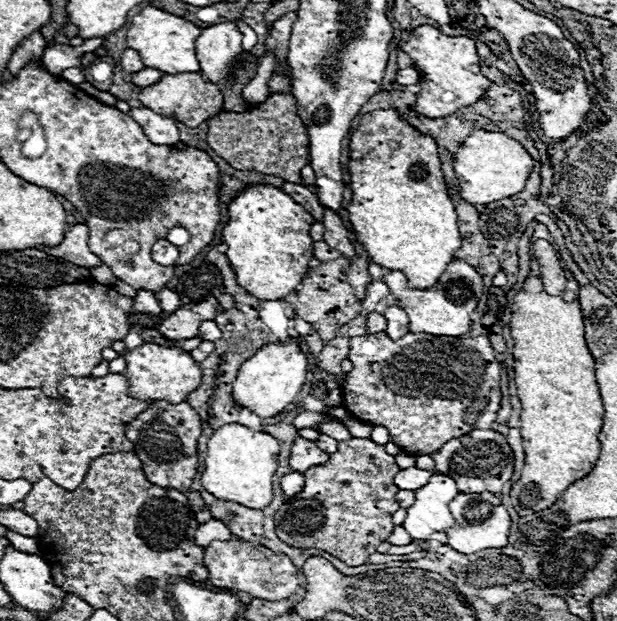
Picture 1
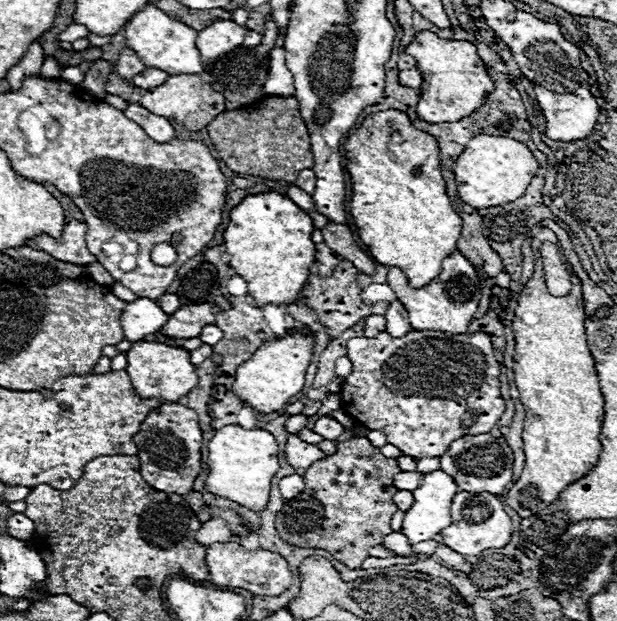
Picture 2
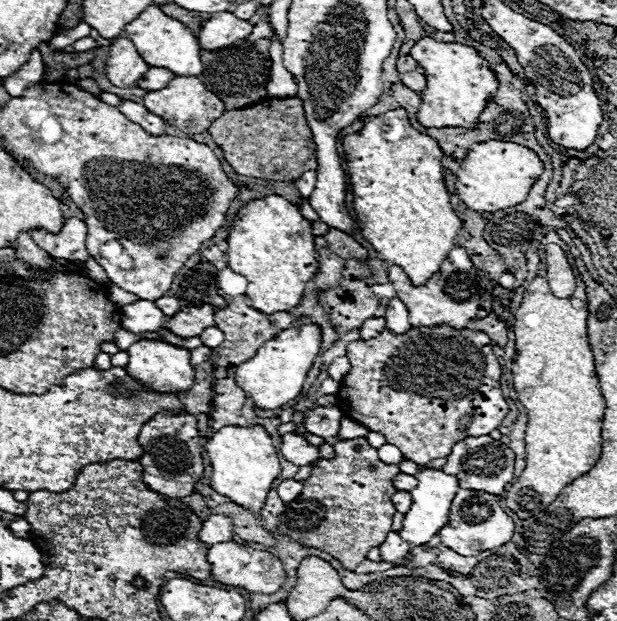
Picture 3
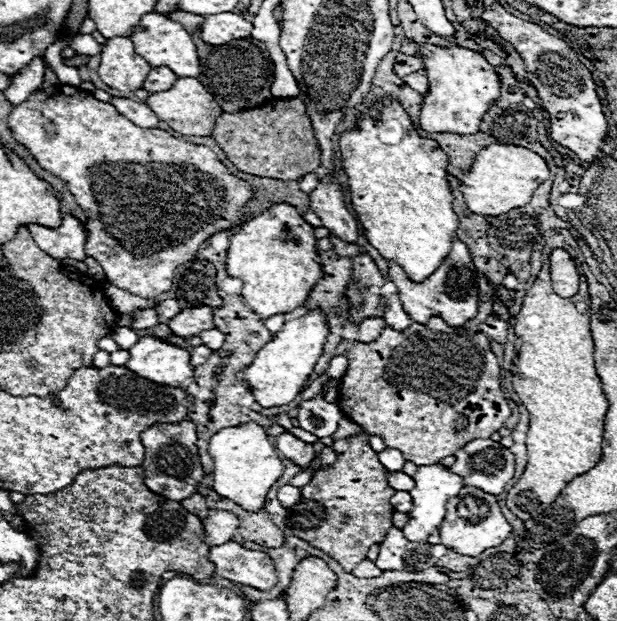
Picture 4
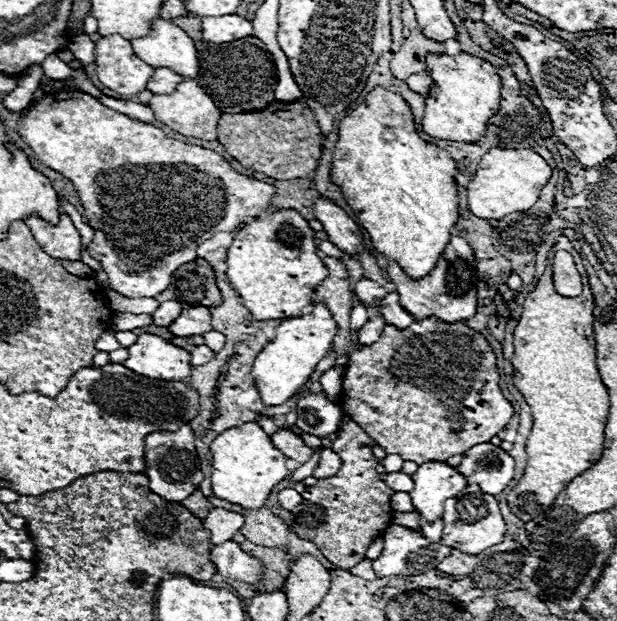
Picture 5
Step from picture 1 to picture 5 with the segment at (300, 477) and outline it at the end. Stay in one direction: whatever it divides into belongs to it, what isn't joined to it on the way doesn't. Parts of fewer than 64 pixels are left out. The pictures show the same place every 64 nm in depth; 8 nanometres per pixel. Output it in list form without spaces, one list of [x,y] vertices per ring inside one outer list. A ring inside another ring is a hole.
[[[284,488],[278,492],[278,502],[284,510],[294,510],[298,504],[302,504],[302,496],[294,488]]]

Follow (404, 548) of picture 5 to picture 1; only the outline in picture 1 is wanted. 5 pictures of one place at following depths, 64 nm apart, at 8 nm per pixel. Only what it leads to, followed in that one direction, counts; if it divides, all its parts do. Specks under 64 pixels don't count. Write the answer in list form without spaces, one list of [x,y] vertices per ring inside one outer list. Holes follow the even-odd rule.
[[[396,526],[396,528],[392,530],[392,534],[388,536],[388,542],[390,542],[392,546],[406,546],[406,544],[412,542],[412,538],[408,536],[408,532],[406,532],[402,526]]]

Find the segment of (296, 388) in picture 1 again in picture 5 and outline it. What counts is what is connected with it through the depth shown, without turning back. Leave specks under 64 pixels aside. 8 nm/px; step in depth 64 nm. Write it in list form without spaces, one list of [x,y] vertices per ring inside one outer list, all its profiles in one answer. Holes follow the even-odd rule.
[[[314,304],[312,310],[300,318],[288,318],[276,328],[276,336],[256,356],[252,366],[254,382],[260,390],[260,398],[266,406],[280,406],[288,402],[300,386],[310,378],[318,362],[332,350],[332,340],[338,332],[338,324],[332,318],[326,304]]]

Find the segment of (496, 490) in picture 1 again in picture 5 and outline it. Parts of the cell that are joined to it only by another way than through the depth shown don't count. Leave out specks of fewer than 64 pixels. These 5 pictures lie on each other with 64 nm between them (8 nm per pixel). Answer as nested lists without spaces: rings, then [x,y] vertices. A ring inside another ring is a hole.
[[[480,444],[464,452],[464,460],[456,466],[468,484],[478,484],[486,494],[500,494],[514,478],[514,458],[498,446]]]

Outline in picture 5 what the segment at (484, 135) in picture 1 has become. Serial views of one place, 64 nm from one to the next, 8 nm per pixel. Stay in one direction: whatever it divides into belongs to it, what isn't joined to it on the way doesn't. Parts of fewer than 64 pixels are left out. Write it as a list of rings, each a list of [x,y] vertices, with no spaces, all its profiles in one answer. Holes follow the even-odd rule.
[[[492,148],[484,154],[478,170],[468,184],[468,206],[470,212],[486,220],[502,220],[504,216],[520,210],[528,210],[538,202],[540,190],[550,180],[552,168],[542,156],[532,150],[506,150]]]

